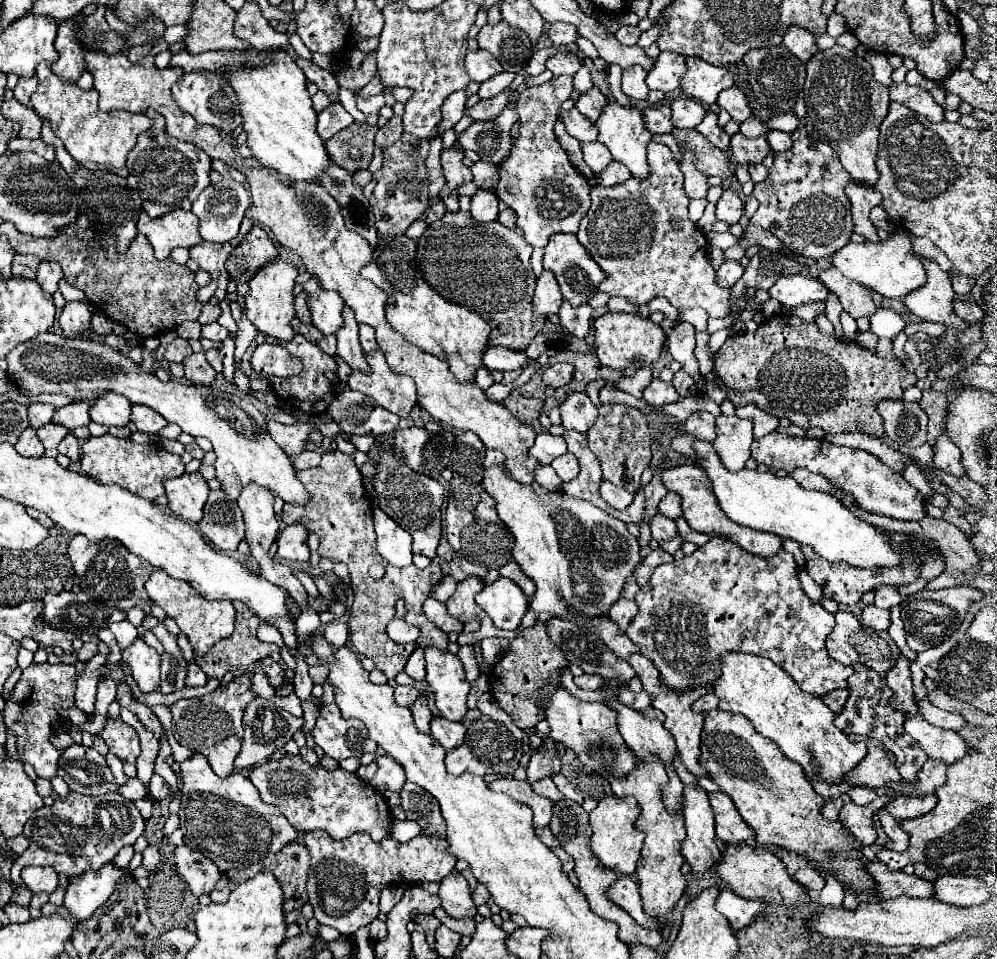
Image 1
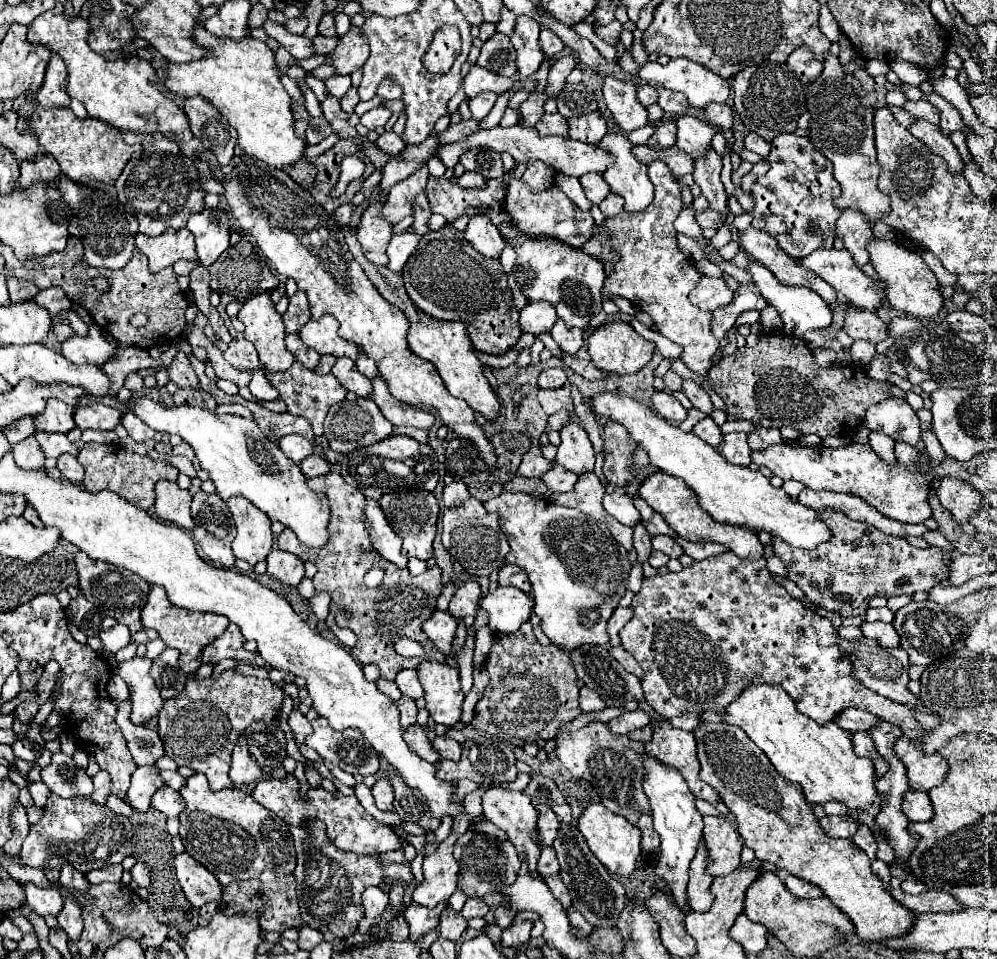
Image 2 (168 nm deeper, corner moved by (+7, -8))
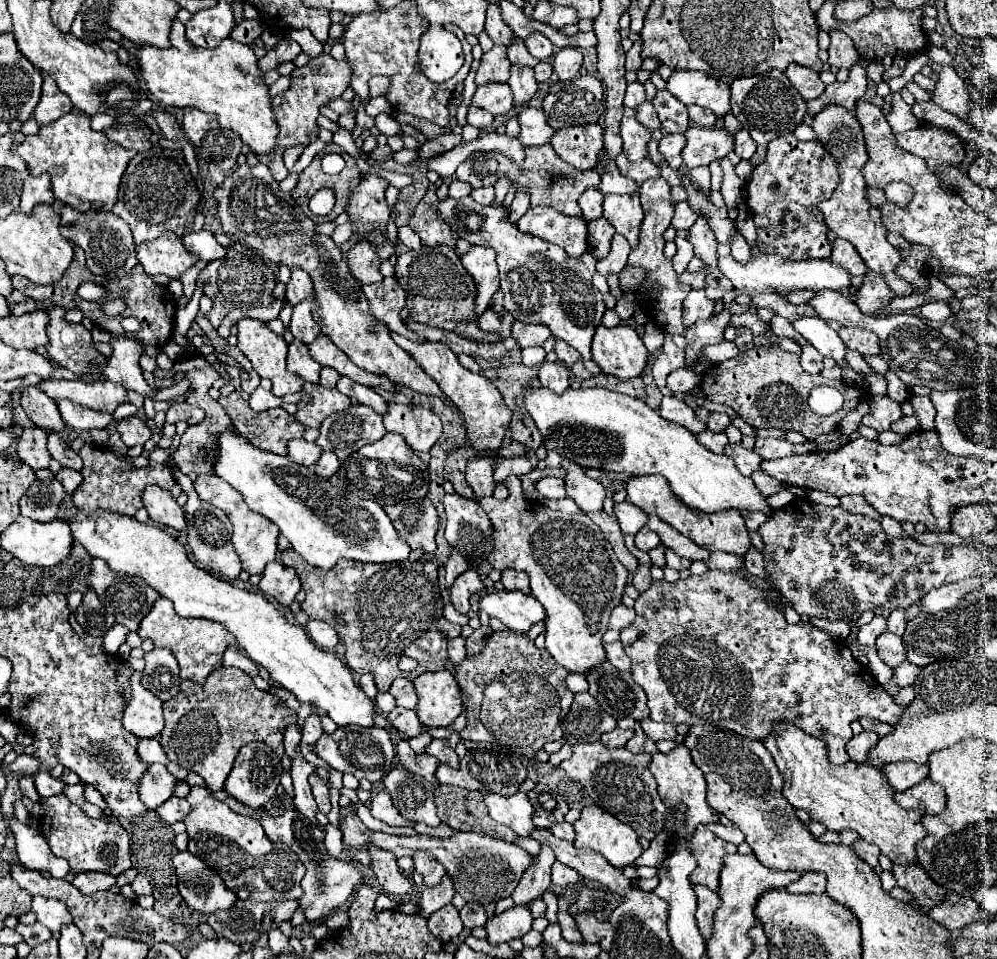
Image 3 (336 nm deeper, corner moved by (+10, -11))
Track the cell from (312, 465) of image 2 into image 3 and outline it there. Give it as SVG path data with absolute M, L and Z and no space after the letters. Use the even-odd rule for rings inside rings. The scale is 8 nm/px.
M322 453L320 461L314 465L314 471L316 471L316 475L328 479L338 471L338 467L340 467L340 463L338 463L338 457L334 453Z

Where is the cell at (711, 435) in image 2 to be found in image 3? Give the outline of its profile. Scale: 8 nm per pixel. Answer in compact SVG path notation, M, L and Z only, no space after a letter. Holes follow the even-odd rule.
M704 431L700 435L696 435L698 443L702 443L706 449L710 449L712 453L724 453L724 447L728 445L728 437L722 433L712 433L712 431Z

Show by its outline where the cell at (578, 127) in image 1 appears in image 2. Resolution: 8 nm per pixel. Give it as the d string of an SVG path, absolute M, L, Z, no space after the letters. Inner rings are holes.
M545 112L535 128L541 136L551 136L551 134L553 136L565 136L569 130L569 124L561 114L547 114Z

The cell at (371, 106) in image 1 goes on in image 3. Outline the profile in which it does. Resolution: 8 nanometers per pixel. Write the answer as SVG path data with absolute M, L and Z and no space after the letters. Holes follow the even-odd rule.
M382 113L382 115L378 115L376 117L376 127L384 133L384 135L400 135L402 137L402 129L400 129L400 125L394 121L394 117L392 115L386 115L386 113Z

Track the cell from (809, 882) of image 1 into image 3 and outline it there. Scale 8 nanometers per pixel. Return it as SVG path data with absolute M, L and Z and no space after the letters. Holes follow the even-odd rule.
M818 871L804 873L798 881L786 887L790 893L824 893L826 891L826 875Z

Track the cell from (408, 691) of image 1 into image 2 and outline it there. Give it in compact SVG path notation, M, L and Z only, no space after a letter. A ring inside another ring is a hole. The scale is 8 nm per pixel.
M401 696L401 698L395 702L395 706L397 706L399 712L401 712L401 726L403 726L403 728L415 724L417 706L415 706L413 698L409 698L409 696Z

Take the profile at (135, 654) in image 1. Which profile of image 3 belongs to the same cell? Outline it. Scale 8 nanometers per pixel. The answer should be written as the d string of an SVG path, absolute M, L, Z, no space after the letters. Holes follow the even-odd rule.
M138 671L132 673L130 683L132 683L132 697L124 709L122 725L140 739L158 737L160 731L164 729L162 701L156 699L156 695L142 689Z

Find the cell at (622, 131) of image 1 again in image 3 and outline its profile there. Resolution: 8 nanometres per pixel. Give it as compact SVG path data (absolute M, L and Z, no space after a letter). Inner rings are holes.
M606 195L602 209L604 219L616 229L616 233L624 235L634 249L638 245L640 223L644 217L644 211L640 207L640 195Z

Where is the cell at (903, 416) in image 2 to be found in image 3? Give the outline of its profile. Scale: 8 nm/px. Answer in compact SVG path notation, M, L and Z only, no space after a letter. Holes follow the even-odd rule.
M876 395L870 399L870 411L862 417L862 423L866 427L876 429L876 431L886 431L900 417L902 417L902 411L896 401L890 401L888 397Z

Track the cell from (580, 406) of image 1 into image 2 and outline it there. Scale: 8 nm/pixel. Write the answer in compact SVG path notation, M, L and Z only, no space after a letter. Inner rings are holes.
M569 422L559 430L559 434L561 444L557 446L555 462L575 474L583 470L593 470L595 452L587 438L587 432L577 422Z

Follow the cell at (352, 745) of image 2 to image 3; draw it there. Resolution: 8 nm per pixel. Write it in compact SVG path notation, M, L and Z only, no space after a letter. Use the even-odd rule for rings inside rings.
M346 725L338 727L332 735L324 733L316 741L316 753L334 769L342 773L352 773L358 779L368 779L370 783L380 781L386 777L386 773L392 769L394 761L394 745L390 739L390 733L382 727L358 727L358 725Z

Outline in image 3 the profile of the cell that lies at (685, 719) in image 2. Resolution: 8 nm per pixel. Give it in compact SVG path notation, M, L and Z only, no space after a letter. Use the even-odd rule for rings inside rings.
M642 719L640 721L640 727L642 731L654 741L662 741L662 739L676 739L676 727L674 725L668 725L668 723L656 723L652 719Z

